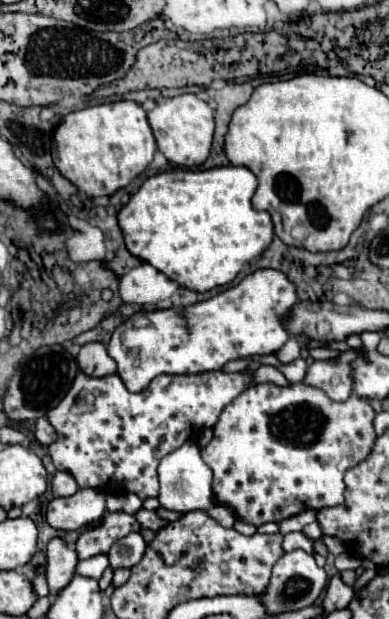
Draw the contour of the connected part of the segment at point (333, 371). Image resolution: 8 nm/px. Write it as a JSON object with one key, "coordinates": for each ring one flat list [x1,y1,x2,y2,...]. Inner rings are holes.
{"coordinates":[[345,351,333,361,315,361,307,369,305,383,319,387,333,401,347,401,351,397,351,357,361,355,359,351]]}

